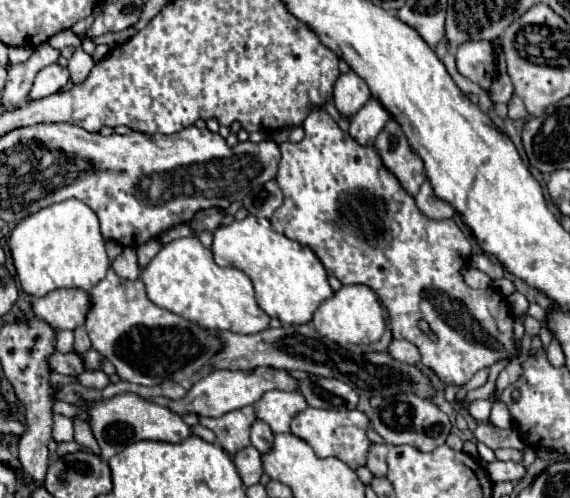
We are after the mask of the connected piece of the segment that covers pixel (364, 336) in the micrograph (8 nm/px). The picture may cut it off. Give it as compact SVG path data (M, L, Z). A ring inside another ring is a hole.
M344 285L330 299L320 303L314 311L312 323L320 335L340 343L350 353L365 355L370 352L387 351L393 339L391 331L386 327L385 311L370 287L364 285Z

